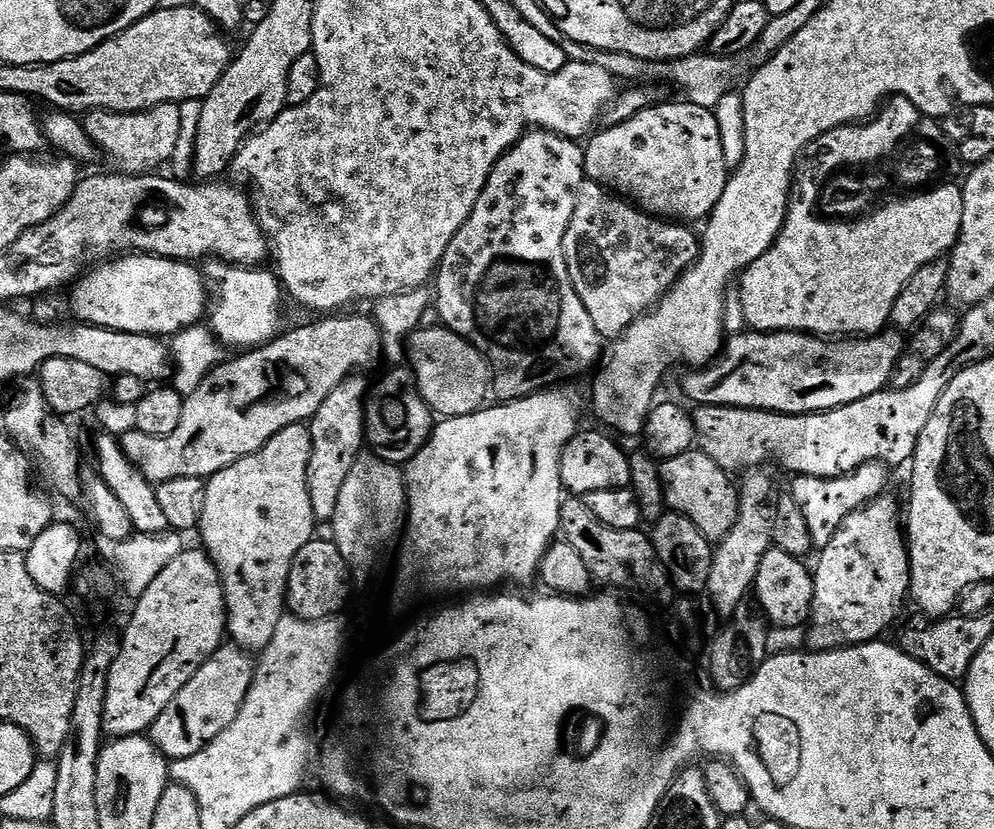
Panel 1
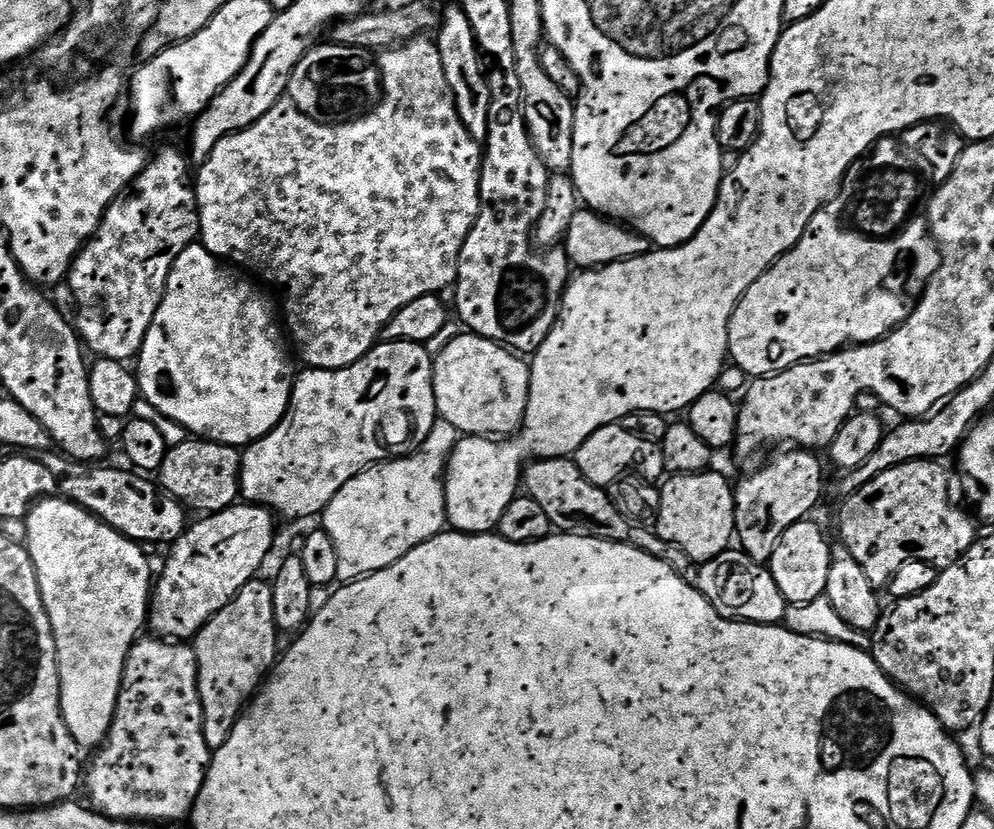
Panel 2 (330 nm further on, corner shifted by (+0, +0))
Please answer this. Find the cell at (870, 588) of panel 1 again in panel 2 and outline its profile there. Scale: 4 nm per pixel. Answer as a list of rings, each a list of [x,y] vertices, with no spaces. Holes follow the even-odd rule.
[[[912,460],[909,464],[899,464],[878,474],[843,501],[845,504],[840,508],[839,543],[844,544],[850,554],[854,554],[854,559],[860,563],[866,578],[870,578],[876,589],[887,589],[894,574],[898,574],[898,569],[911,560],[921,560],[936,565],[937,569],[946,569],[958,562],[958,558],[962,558],[962,554],[966,554],[966,550],[970,550],[977,540],[977,521],[972,521],[952,501],[952,492],[948,489],[948,472],[940,464],[943,463],[936,460]]]

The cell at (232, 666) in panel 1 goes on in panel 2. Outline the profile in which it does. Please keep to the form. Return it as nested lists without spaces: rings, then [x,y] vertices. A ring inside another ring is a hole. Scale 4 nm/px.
[[[257,578],[250,581],[225,608],[218,610],[210,622],[194,638],[196,661],[198,662],[198,694],[202,702],[202,730],[209,748],[215,750],[226,746],[226,738],[234,730],[244,709],[252,703],[253,696],[260,690],[269,672],[272,671],[277,659],[276,636],[278,629],[274,622],[274,594],[272,585],[267,579]]]

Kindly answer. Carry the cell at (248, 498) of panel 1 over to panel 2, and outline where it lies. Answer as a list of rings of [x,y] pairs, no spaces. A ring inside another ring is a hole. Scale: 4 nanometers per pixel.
[[[388,340],[387,342],[377,343],[376,347],[371,348],[358,362],[354,362],[345,368],[338,370],[322,370],[321,368],[303,369],[304,373],[295,377],[292,386],[292,402],[288,405],[288,415],[282,417],[278,426],[270,430],[261,440],[255,440],[253,444],[247,445],[243,449],[240,457],[240,496],[247,503],[260,504],[264,508],[272,509],[277,517],[285,516],[288,520],[304,520],[307,516],[319,517],[330,506],[334,494],[350,482],[358,473],[365,468],[371,468],[373,464],[383,464],[385,460],[398,460],[402,456],[410,456],[414,452],[420,451],[424,447],[426,438],[430,430],[434,430],[438,419],[436,411],[436,399],[434,398],[434,382],[432,381],[432,365],[434,363],[433,353],[422,344],[406,342],[405,340]]]

